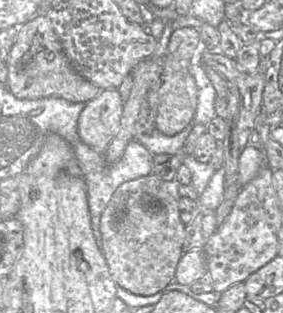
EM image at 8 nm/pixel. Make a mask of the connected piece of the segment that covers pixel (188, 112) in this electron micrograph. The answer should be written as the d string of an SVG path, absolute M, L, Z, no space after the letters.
M194 27L178 28L172 32L165 54L161 86L158 89L158 113L156 129L172 136L181 132L193 119L198 101L198 88L190 73L191 59L201 40L198 29Z

